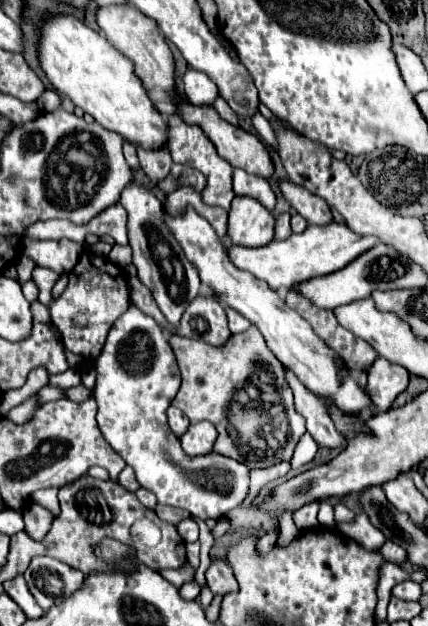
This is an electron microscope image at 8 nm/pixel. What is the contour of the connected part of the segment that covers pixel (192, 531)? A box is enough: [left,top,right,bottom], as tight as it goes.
[178,520,198,542]

